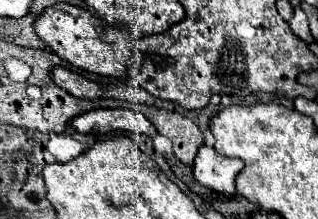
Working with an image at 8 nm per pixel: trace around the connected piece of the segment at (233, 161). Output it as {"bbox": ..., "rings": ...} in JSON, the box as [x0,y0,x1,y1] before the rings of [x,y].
{"bbox":[193,146,243,194],"rings":[[[201,146],[195,156],[193,174],[195,180],[219,194],[235,194],[235,178],[243,170],[239,158],[229,158],[219,154],[213,146]]]}

